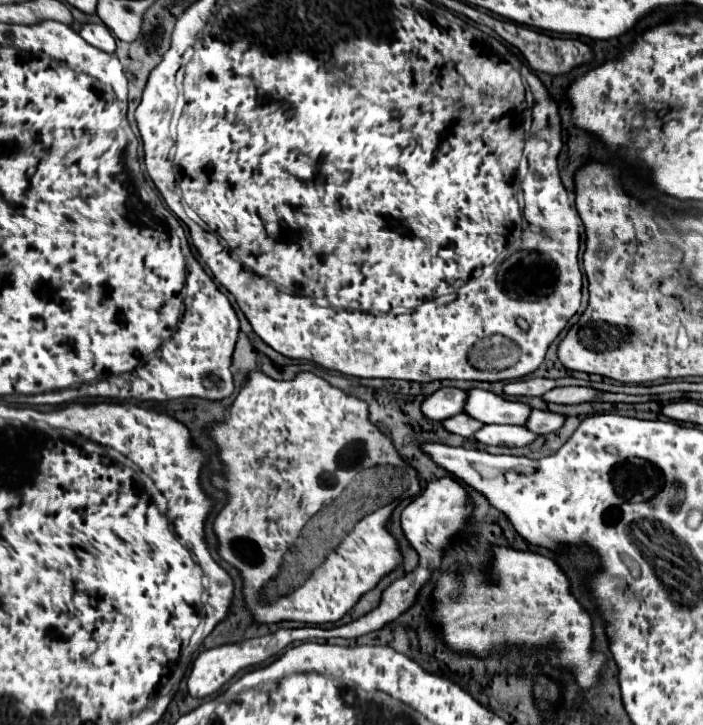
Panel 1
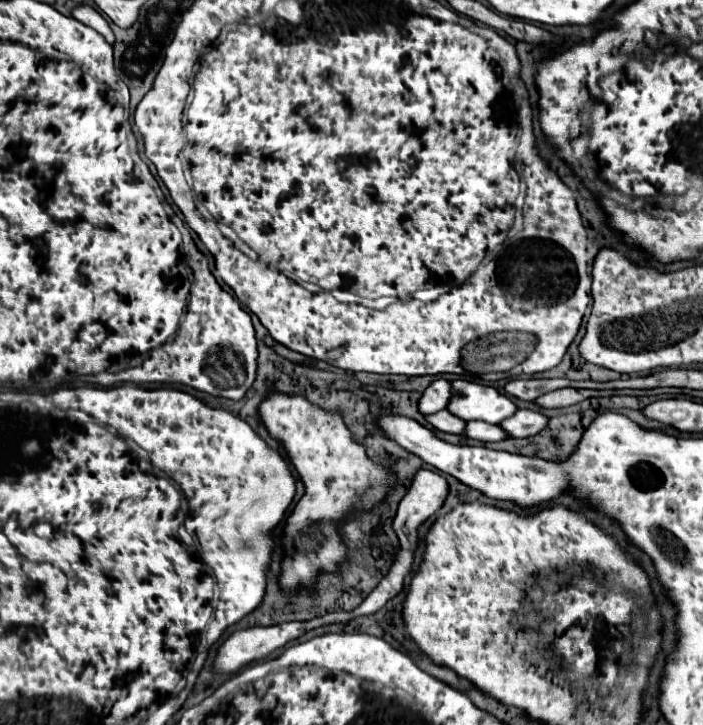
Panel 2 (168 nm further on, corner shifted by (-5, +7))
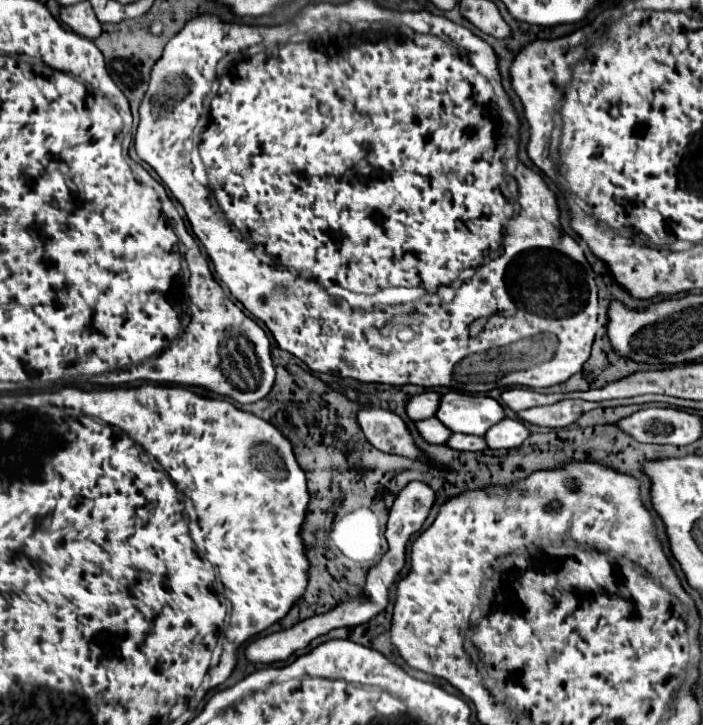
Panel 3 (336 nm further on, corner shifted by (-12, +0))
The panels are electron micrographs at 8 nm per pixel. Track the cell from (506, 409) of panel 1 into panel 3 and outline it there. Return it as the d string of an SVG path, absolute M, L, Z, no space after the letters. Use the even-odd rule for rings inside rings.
M450 390L442 396L436 418L452 432L482 436L492 426L502 422L506 414L504 408L490 396Z

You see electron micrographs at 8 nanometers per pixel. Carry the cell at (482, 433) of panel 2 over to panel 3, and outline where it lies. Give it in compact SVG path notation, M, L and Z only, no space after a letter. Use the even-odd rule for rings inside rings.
M452 434L450 440L446 442L454 450L468 450L468 452L482 452L488 448L484 436L470 436L470 434Z

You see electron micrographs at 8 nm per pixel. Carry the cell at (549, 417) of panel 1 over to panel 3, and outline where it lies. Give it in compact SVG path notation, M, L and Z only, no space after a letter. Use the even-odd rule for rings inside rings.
M506 418L504 422L498 422L496 426L492 426L492 430L488 430L488 434L484 434L488 448L520 446L528 436L530 436L530 430L526 428L526 424L510 418Z

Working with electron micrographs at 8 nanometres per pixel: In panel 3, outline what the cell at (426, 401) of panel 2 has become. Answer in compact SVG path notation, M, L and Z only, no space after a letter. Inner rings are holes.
M428 390L424 394L412 396L408 400L408 404L406 404L406 412L408 412L408 416L414 422L432 418L432 416L436 416L436 410L440 406L440 398L442 398L442 394L440 392L434 392L434 390Z

